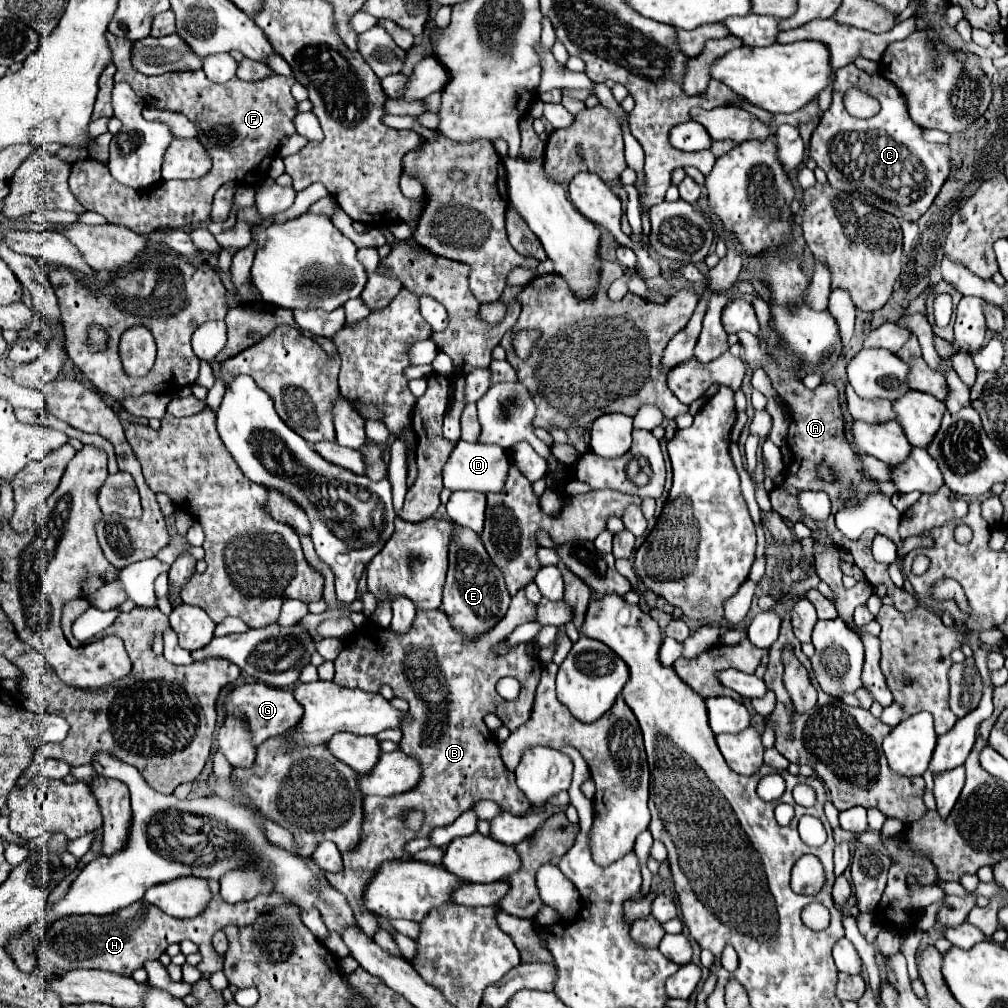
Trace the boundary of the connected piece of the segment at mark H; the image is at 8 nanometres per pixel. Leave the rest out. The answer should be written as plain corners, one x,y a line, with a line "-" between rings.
219,894
213,896
211,906
201,916
195,918
171,918
169,914
161,912
157,906
149,904
147,900
133,902
127,908
117,910
117,914
111,916
93,916
93,914
81,914
81,916
65,916
51,926
45,928
43,938
37,946
37,964
39,968
51,976
59,978
69,970
75,968
97,968
97,970
109,970
123,976
131,976
133,970
143,968
147,960
157,960
169,944
191,940
199,946
199,952
203,956
199,970
213,974
217,970
223,970
223,958
213,950
211,938
217,930
221,930
227,924
251,924
259,914
269,910
271,906
283,906
287,904
281,896
269,894
269,896
255,896
253,900
237,902
237,904
225,904

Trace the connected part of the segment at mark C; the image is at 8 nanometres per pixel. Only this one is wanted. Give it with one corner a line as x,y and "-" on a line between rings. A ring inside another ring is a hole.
855,64
835,72
833,104
813,130
809,158
825,170
833,188
911,222
917,222
929,210
951,172
951,148
923,140
923,128
911,120
905,96
883,76
869,76
-
847,88
859,88
877,98
881,102
881,112
867,120
849,116
843,106

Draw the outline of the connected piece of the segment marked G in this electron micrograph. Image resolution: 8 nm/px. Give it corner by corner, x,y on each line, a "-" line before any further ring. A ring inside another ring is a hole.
253,682
253,684
243,684
237,686
229,696
225,704
225,714
227,716
243,716
249,728
253,730
253,744
259,746
271,736
287,736
291,730
295,730
301,722
303,716
303,706
293,698
289,690
283,688
273,688
263,682

